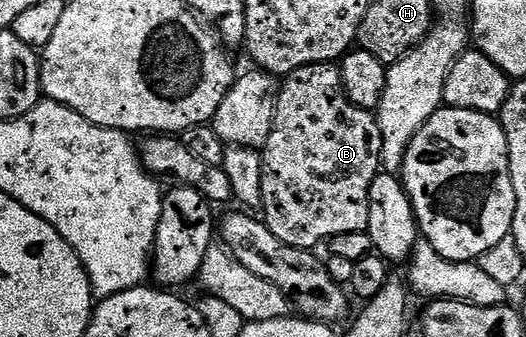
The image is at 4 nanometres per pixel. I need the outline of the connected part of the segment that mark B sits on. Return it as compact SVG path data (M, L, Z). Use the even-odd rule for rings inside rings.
M335 63L311 64L294 70L289 76L283 77L280 84L280 97L276 103L274 114L274 126L270 130L270 138L262 150L264 165L262 166L262 219L264 224L274 234L274 238L282 238L286 246L316 250L327 245L338 234L354 234L355 232L368 231L368 219L370 218L370 186L374 178L381 175L382 161L382 130L378 126L375 115L369 109L359 108L350 102L350 98L344 92L344 83L340 77L339 67Z

